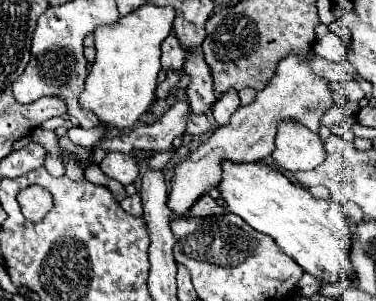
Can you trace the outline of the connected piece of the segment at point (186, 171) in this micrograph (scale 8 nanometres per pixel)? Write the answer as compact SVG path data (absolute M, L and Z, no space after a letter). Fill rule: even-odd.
M311 51L307 59L301 59L299 55L283 59L277 67L275 77L267 83L263 91L257 93L255 103L239 107L233 113L231 123L227 127L217 127L207 141L203 141L195 151L191 151L175 165L175 177L171 181L171 191L167 193L167 207L175 217L183 217L185 213L189 213L191 205L199 197L203 197L207 191L219 185L223 161L255 163L267 159L271 155L271 149L275 147L277 123L283 117L295 117L295 121L303 121L303 125L315 129L315 133L319 131L319 121L325 115L325 111L333 107L333 97L329 93L329 83L313 75L309 67L313 57L315 51Z

